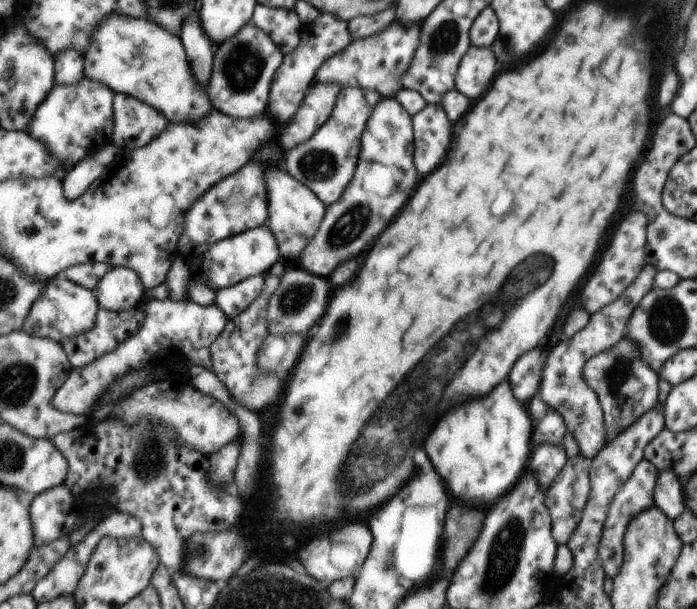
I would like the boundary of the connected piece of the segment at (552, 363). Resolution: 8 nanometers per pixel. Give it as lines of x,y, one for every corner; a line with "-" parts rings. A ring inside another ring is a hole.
646,263
640,270
640,274
636,276
636,280
622,292
622,296
590,315
584,330
557,344
546,358
538,394
546,404
552,406
562,416
568,432
578,442
579,454
584,458
593,459
607,442
600,400
596,392
583,379
583,368
595,354
606,352
608,348
616,346
625,337
628,320
642,297
653,287
657,272
656,268

